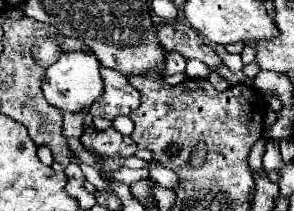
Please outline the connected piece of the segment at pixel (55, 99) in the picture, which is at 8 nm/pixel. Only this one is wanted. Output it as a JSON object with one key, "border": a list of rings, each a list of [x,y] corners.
{"border":[[[91,51],[61,53],[61,57],[55,61],[55,65],[51,65],[45,71],[43,95],[45,95],[49,105],[53,105],[61,111],[77,113],[81,109],[89,107],[95,99],[99,99],[99,95],[103,95],[103,81],[101,81],[101,75],[99,75],[99,61],[95,59],[95,55]]]}

